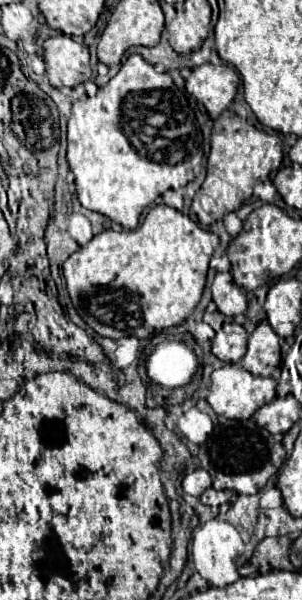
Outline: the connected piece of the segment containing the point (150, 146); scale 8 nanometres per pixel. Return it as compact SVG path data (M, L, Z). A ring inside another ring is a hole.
M134 53L126 59L118 75L110 79L102 89L98 89L94 97L76 101L68 119L68 165L76 175L76 195L82 207L106 215L108 219L120 223L124 229L134 229L140 223L144 207L148 207L164 191L184 187L194 179L190 159L196 153L196 135L192 135L192 131L176 139L150 137L142 131L146 113L150 113L150 109L162 101L186 101L186 95L174 85L168 73L158 73L148 61L142 59L142 55ZM152 93L156 101L150 101Z

